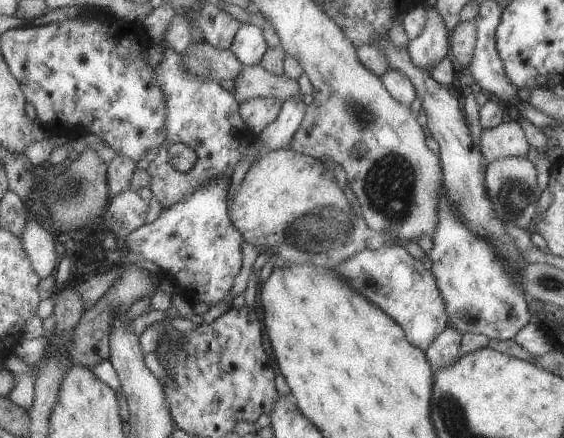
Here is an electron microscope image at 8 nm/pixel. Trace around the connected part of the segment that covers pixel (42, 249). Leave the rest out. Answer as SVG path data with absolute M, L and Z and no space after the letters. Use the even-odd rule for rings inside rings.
M29 219L22 234L22 245L37 276L55 276L62 251L51 233L39 225L37 219Z

